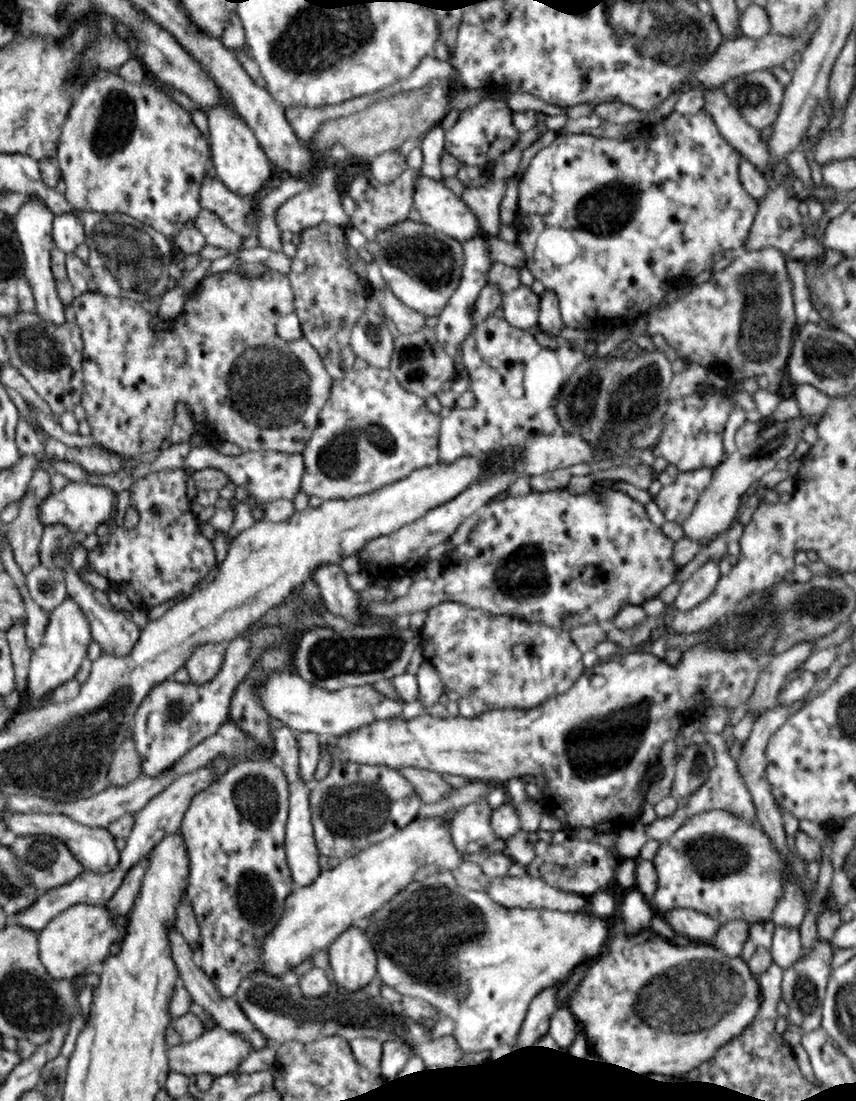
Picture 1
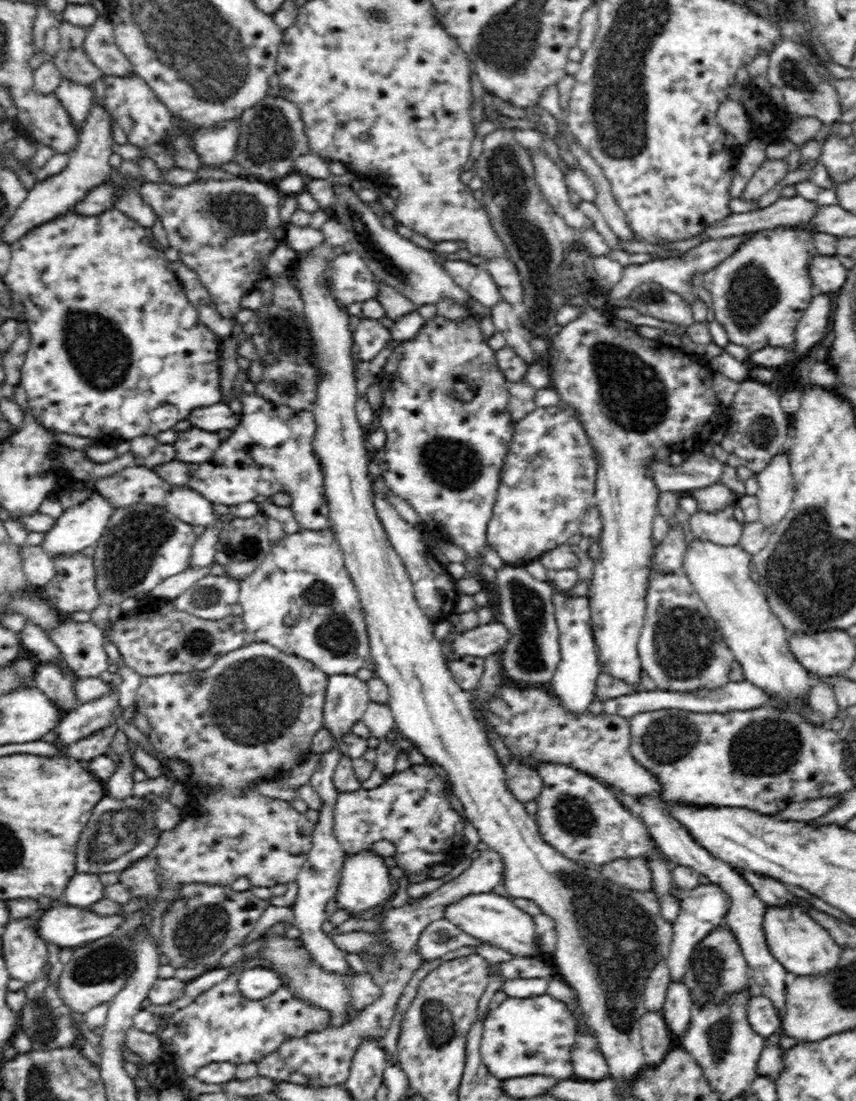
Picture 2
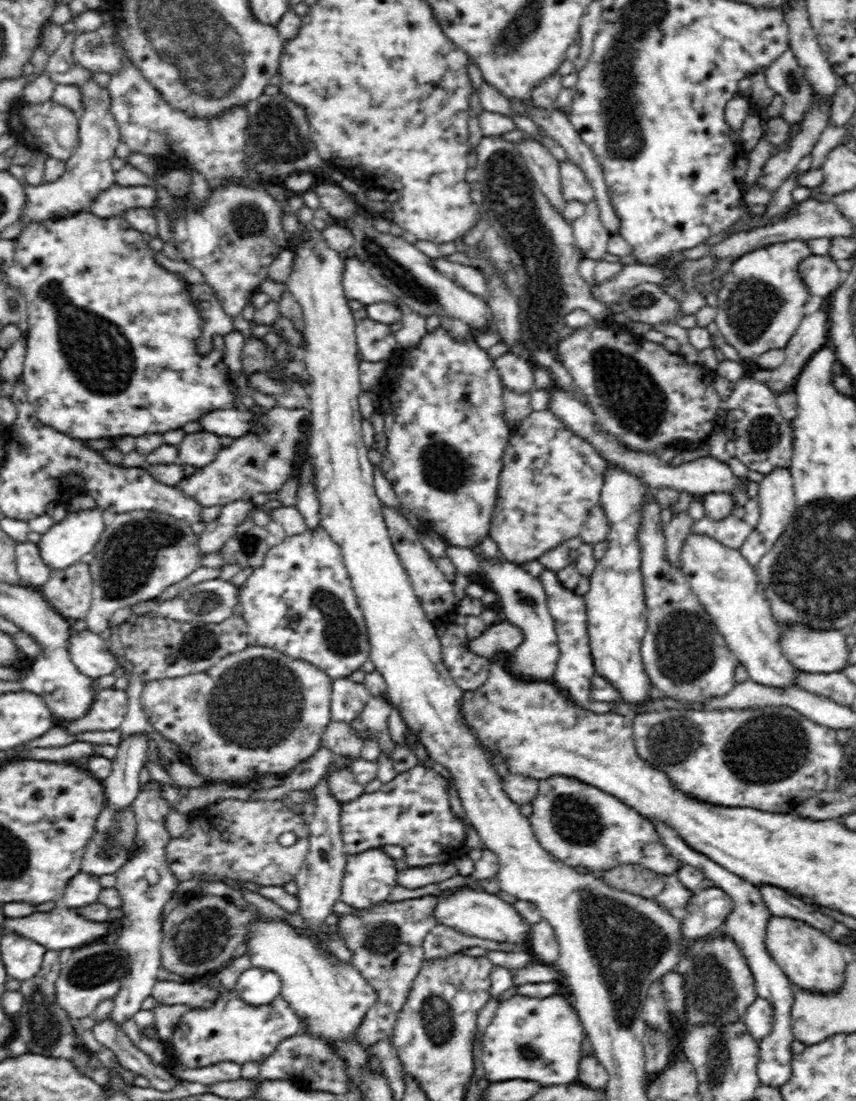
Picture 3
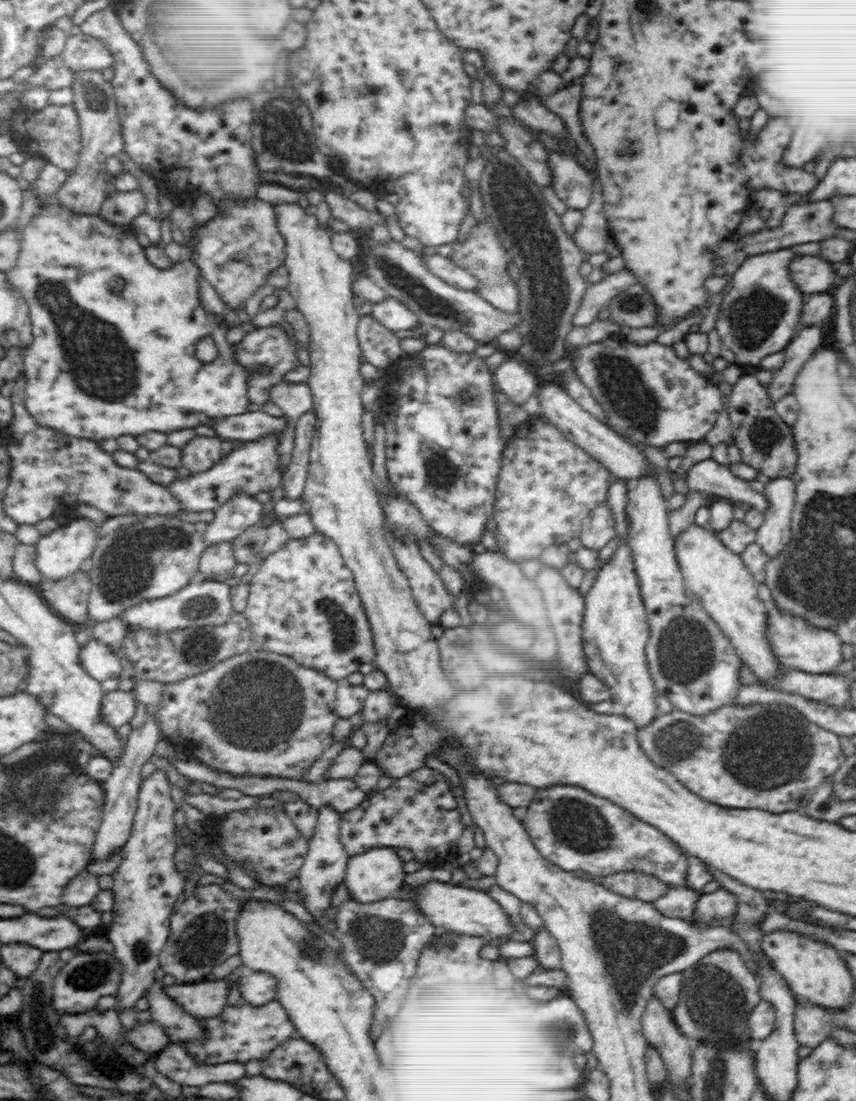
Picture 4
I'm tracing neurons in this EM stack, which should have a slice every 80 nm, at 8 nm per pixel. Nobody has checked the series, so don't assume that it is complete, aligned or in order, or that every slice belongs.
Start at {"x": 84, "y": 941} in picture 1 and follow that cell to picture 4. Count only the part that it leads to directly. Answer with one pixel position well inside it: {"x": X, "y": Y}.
{"x": 815, "y": 972}

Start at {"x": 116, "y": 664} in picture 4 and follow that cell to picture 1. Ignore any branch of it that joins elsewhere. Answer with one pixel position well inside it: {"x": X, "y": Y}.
{"x": 320, "y": 204}

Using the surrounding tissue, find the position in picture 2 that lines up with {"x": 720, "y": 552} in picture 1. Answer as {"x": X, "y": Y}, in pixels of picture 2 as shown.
{"x": 448, "y": 259}

